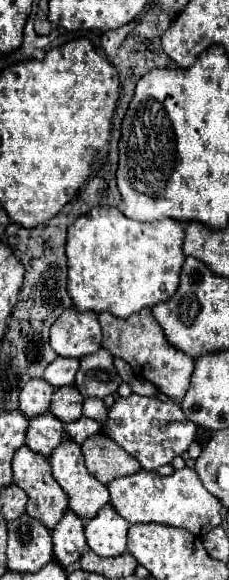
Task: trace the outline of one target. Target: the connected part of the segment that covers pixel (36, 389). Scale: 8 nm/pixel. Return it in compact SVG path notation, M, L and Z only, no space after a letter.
M31 379L23 387L23 391L19 395L19 411L27 419L39 417L39 415L49 411L51 395L53 395L53 389L51 389L51 385L47 385L47 381L43 381L43 379Z

